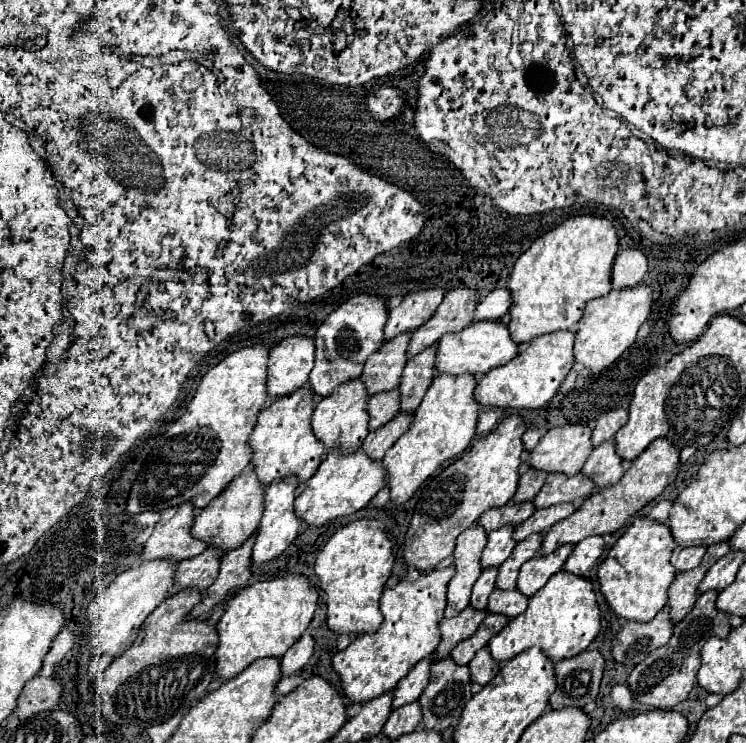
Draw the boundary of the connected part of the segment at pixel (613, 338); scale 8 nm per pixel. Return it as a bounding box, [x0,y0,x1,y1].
[574,285,652,375]

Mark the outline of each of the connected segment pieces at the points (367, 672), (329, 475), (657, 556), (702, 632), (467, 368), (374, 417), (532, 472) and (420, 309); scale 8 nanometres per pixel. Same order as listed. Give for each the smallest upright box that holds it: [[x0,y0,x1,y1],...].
[[332,565,454,703],[294,449,386,527],[598,517,676,623],[628,591,730,709],[434,321,518,377],[368,389,400,431],[512,469,548,503],[384,289,444,341]]

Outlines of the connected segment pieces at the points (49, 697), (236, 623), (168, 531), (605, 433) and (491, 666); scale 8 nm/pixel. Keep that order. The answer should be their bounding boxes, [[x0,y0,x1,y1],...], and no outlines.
[[12,677,62,721],[216,575,318,681],[140,503,206,563],[592,409,628,447],[468,647,500,685]]

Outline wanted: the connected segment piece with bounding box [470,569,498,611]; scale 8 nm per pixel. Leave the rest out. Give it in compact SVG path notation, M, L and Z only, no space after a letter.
M484 569L480 579L474 583L474 587L472 587L472 601L470 601L472 609L480 611L480 609L484 609L488 605L488 597L494 591L496 575L498 575L498 569Z

